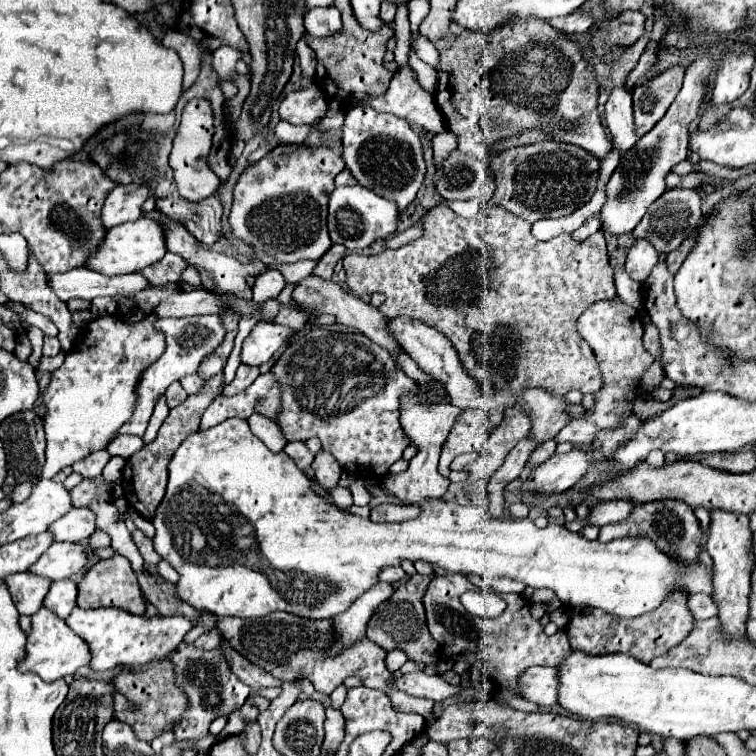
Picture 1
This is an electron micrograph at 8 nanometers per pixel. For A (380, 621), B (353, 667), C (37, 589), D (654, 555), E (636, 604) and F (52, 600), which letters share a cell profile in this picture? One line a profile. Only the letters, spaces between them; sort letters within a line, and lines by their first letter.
A
B
C
D E
F

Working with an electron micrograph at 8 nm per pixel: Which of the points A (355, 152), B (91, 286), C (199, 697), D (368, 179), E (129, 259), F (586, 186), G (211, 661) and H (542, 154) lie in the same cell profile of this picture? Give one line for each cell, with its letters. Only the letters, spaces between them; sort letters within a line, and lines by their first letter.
A D
B
C G
E
F H

